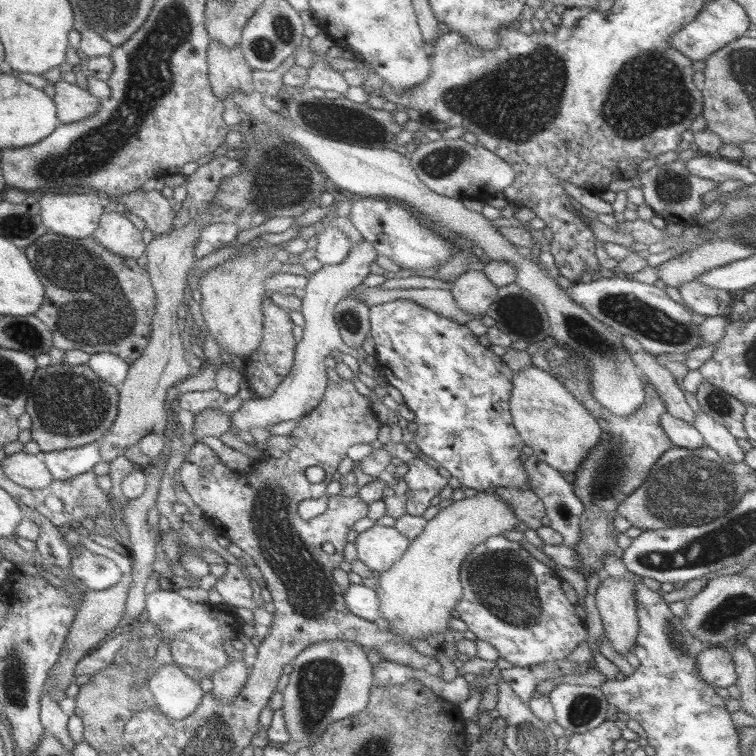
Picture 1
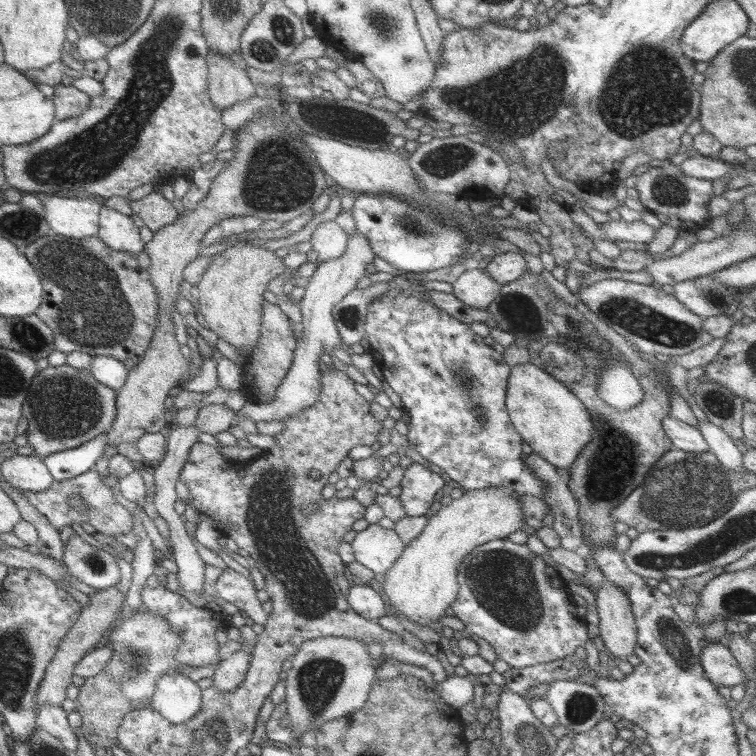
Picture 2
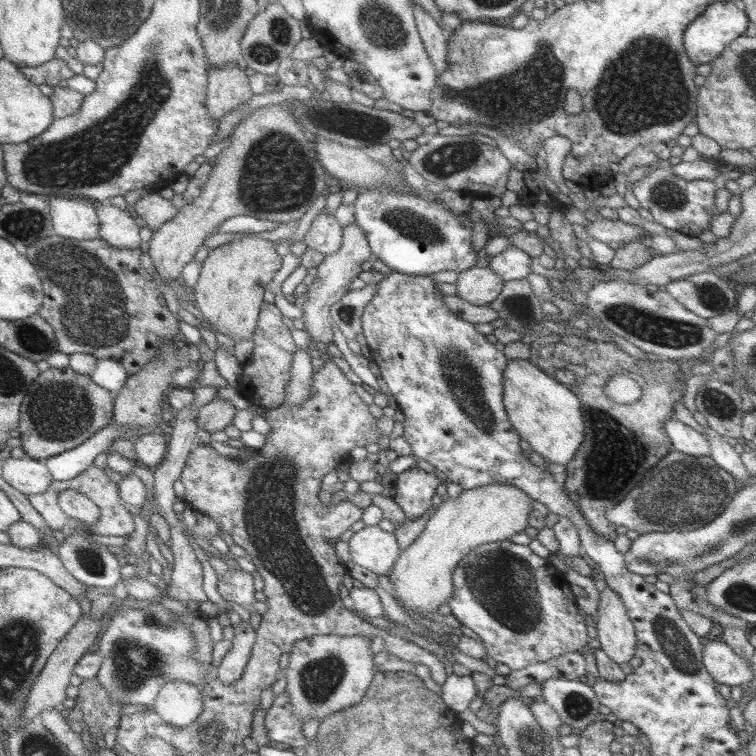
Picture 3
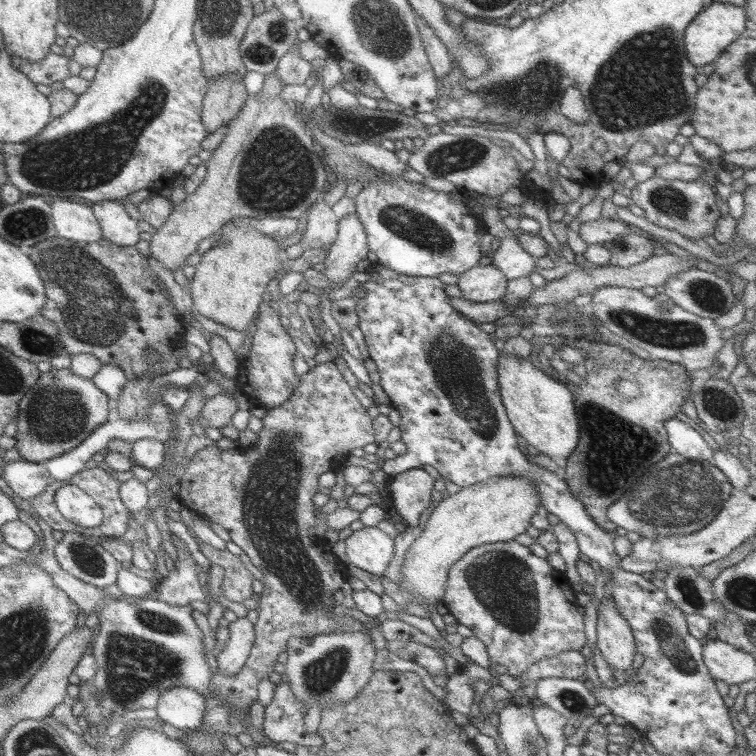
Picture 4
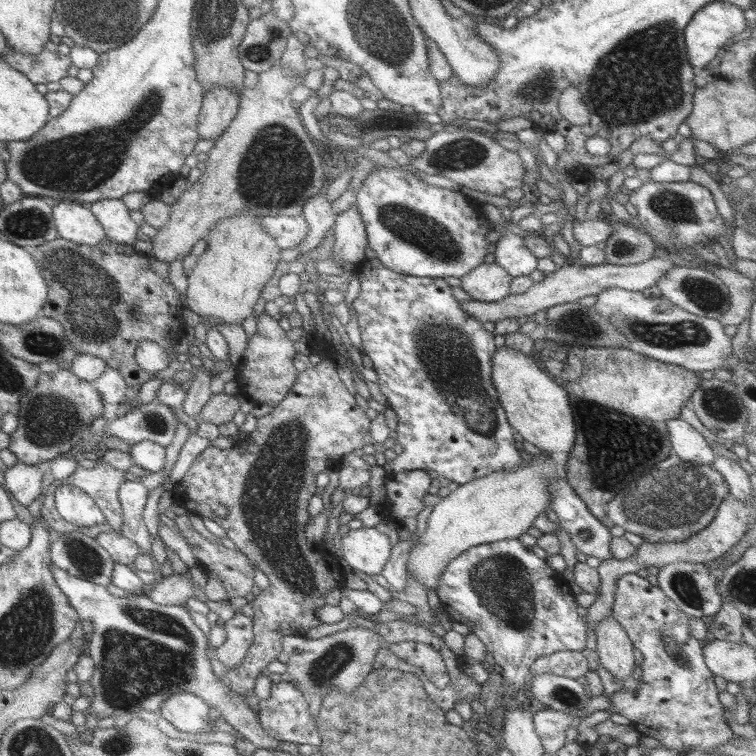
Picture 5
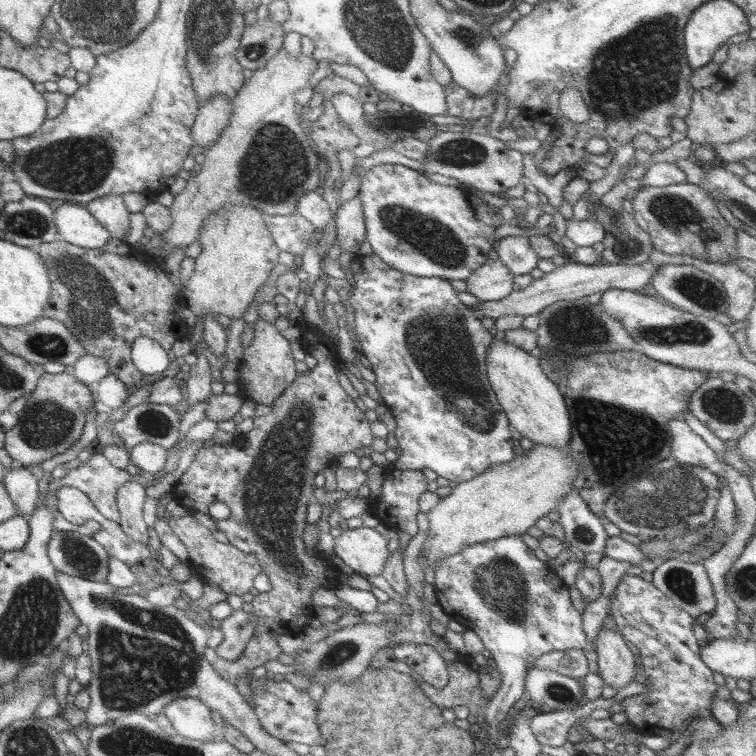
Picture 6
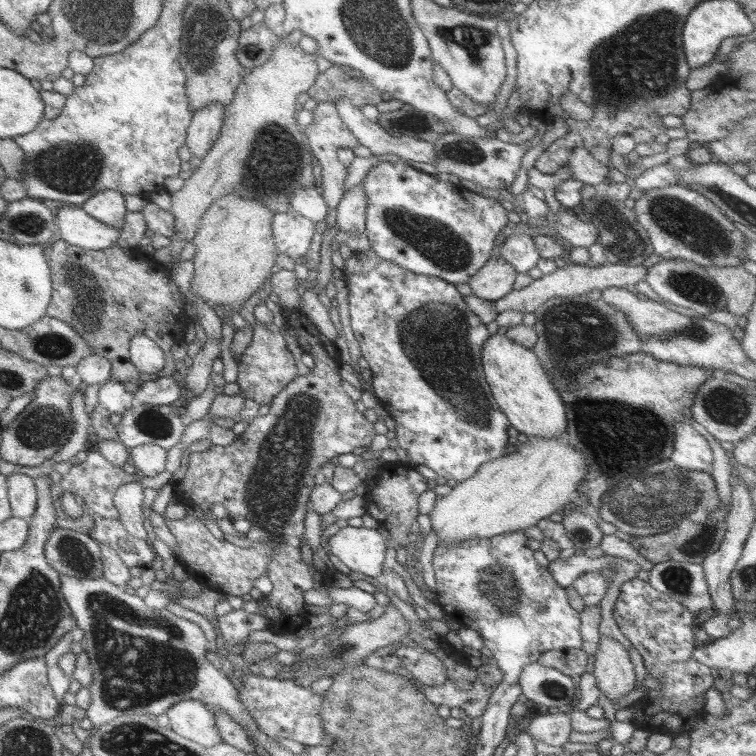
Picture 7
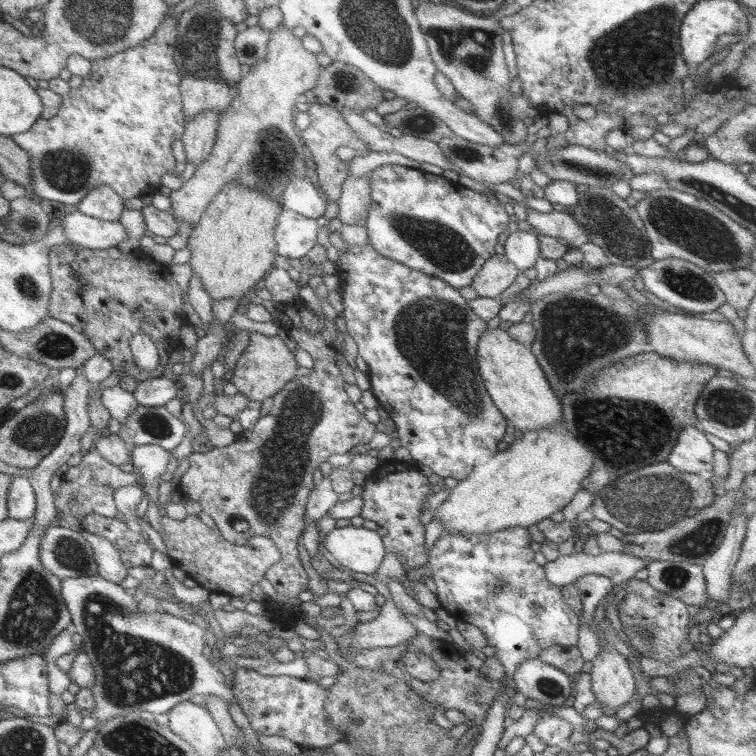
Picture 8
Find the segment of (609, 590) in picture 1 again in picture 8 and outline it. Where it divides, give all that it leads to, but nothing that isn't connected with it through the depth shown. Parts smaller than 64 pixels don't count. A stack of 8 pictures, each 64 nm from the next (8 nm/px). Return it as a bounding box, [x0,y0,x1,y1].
[589,642,635,712]

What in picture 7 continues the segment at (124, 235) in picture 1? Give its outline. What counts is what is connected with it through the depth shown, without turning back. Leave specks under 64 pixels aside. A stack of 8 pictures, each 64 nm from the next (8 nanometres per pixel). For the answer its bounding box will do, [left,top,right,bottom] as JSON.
[81,190,126,230]

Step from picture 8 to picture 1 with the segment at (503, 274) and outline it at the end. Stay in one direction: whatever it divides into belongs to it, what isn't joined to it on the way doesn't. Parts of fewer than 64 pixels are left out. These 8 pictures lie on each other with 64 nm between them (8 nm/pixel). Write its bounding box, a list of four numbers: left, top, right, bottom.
[448,271,497,318]

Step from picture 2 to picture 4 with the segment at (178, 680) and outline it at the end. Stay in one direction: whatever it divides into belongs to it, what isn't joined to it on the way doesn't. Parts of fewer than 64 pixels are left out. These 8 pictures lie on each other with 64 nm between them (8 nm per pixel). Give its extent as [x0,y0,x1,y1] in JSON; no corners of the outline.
[155,686,204,734]

